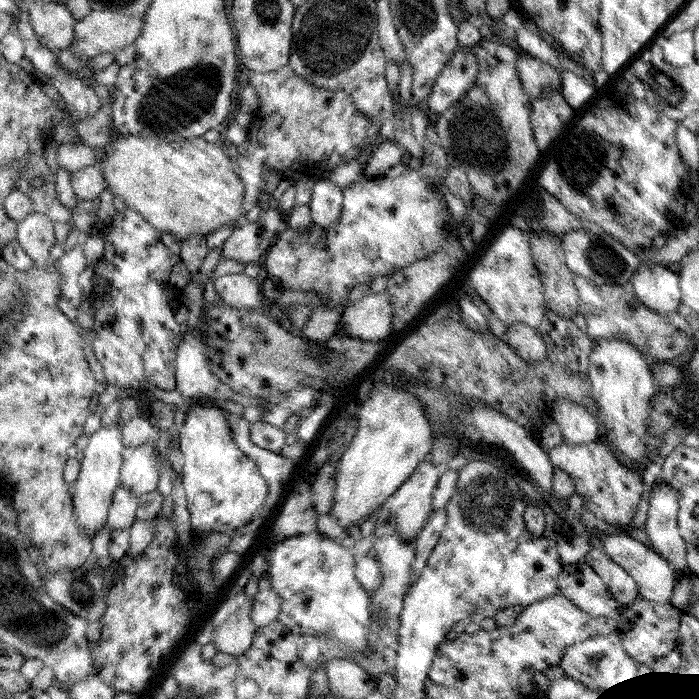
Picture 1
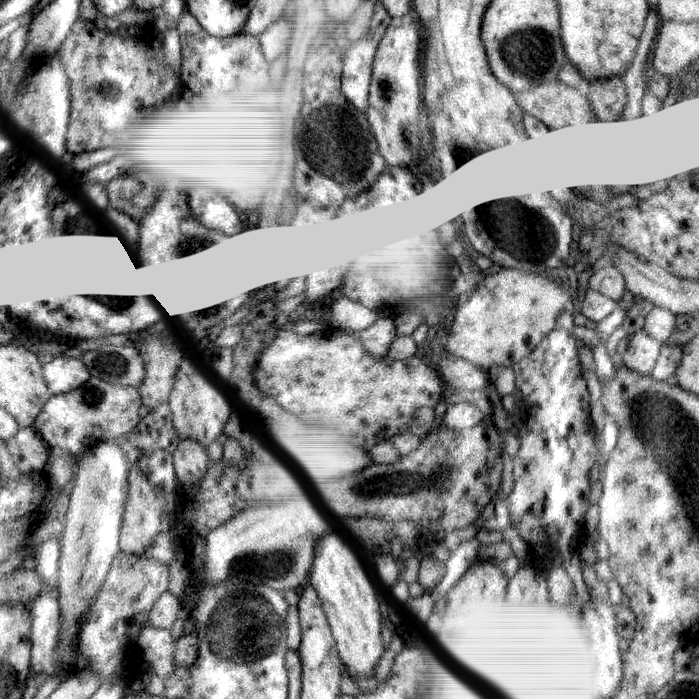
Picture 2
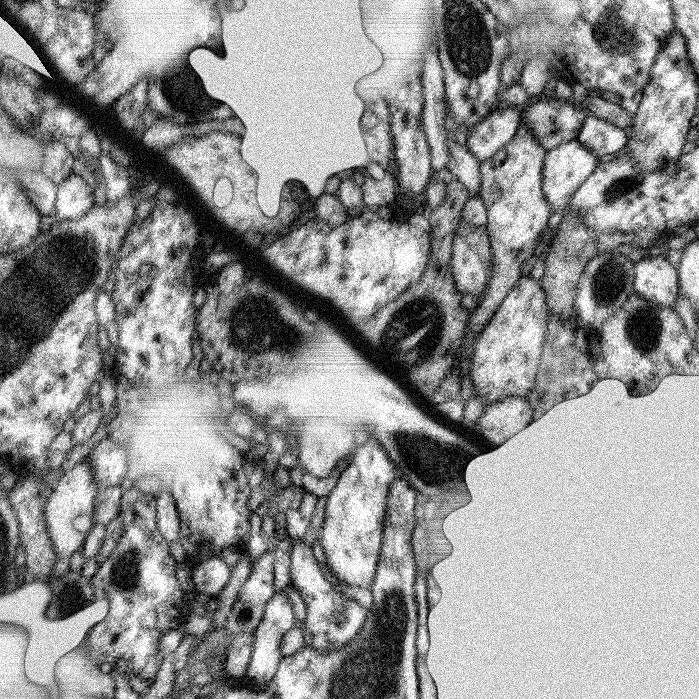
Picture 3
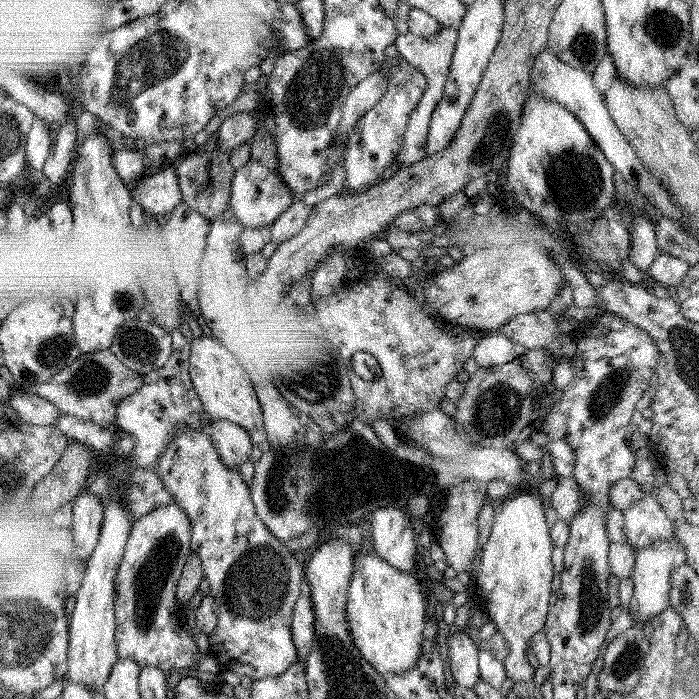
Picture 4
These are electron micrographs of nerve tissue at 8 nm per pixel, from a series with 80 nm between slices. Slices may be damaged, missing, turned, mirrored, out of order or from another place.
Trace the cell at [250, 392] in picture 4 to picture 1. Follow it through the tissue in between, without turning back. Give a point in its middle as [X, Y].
[507, 283]

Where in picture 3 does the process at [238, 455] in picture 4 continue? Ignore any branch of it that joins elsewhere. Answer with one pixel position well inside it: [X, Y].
[505, 425]

